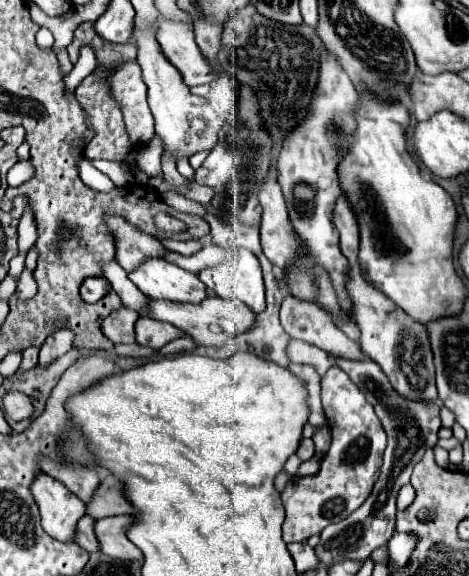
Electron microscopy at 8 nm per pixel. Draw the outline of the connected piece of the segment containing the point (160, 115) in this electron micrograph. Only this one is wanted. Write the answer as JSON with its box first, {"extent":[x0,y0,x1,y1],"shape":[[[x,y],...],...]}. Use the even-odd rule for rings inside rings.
{"extent":[133,22,223,158],"shape":[[[153,22],[149,30],[133,30],[133,40],[139,48],[137,64],[141,66],[141,78],[147,84],[147,100],[155,118],[155,132],[165,142],[165,152],[173,152],[175,158],[193,156],[199,150],[211,150],[217,142],[217,134],[223,128],[223,120],[215,114],[205,98],[195,96],[183,84],[179,70],[161,54],[161,46],[155,42],[159,22]]]}

